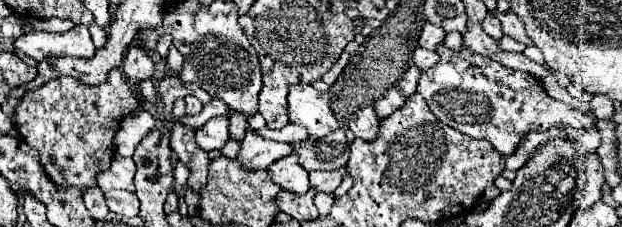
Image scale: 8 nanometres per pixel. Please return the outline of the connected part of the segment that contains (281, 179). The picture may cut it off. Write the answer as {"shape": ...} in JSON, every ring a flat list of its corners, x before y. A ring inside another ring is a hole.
{"shape":[[288,155,268,165,268,177,280,189,294,195,304,195,308,191,308,173,296,163,296,155]]}

